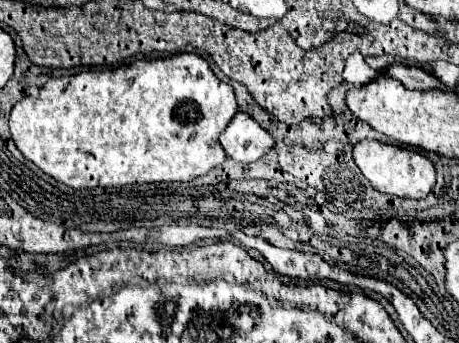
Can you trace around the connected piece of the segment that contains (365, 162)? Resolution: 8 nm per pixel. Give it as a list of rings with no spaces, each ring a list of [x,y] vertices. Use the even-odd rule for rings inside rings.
[[[363,139],[353,149],[353,159],[361,173],[369,179],[369,183],[387,195],[409,197],[409,199],[423,199],[435,185],[435,167],[429,157],[419,151],[405,149],[399,145],[387,145],[373,139]]]

